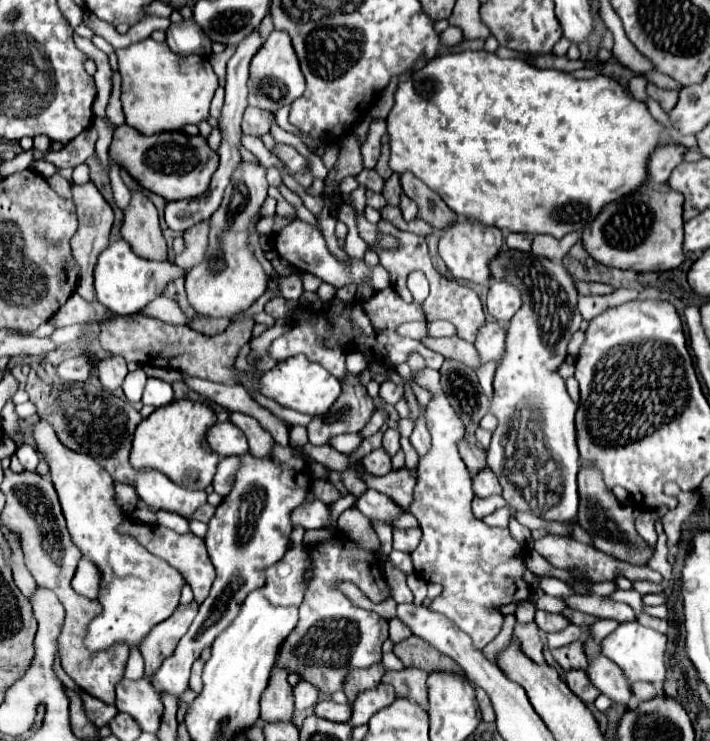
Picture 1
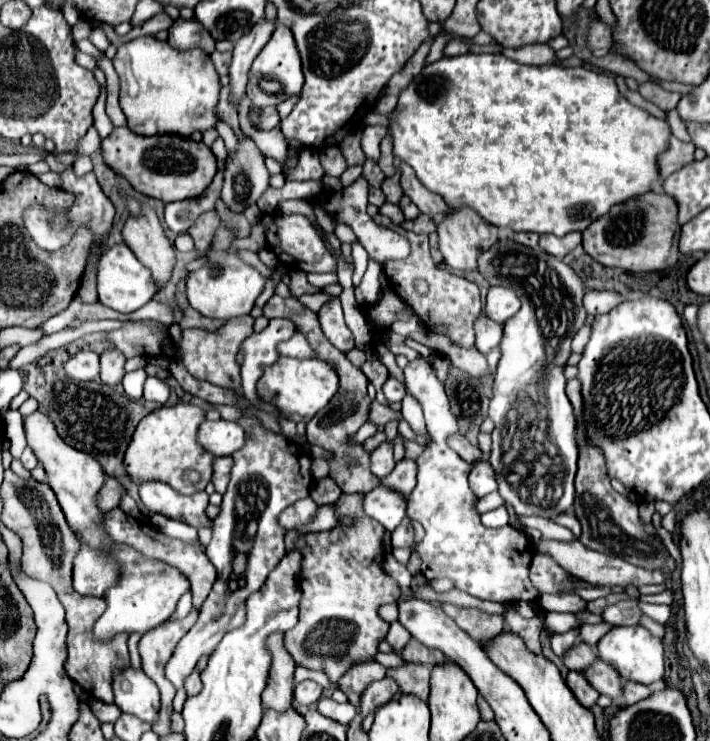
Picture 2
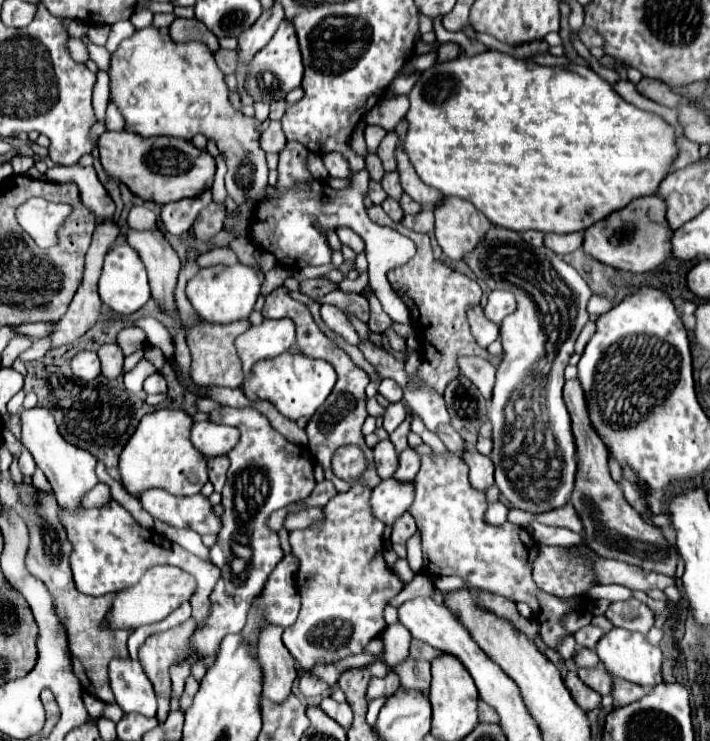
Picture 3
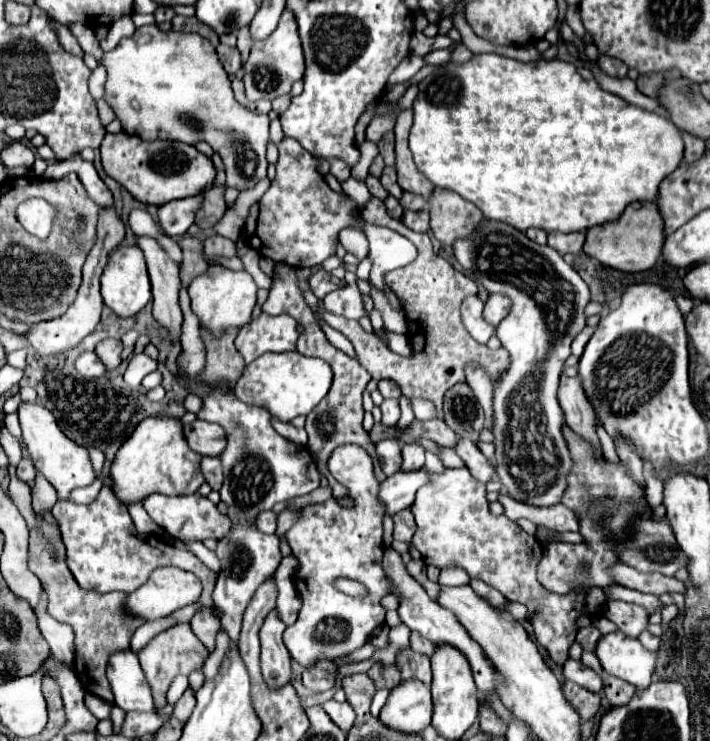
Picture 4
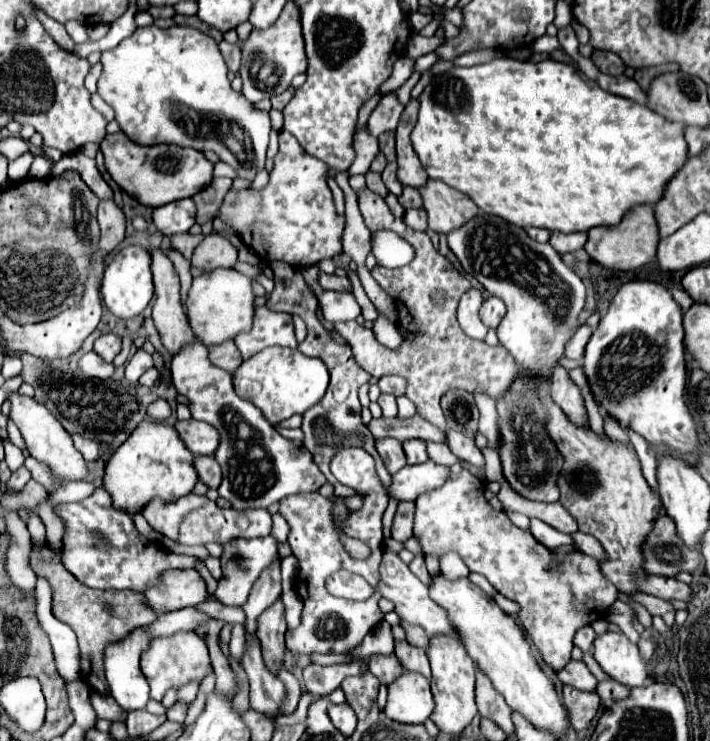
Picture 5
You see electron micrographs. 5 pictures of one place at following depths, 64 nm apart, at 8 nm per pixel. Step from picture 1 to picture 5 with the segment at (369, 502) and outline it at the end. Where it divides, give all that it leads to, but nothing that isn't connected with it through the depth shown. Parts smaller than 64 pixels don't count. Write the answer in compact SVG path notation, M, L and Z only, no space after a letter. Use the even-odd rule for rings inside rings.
M426 460L422 464L408 464L400 472L394 474L392 484L388 488L390 496L396 500L416 500L420 494L440 488L450 474L448 466L436 464L434 460Z

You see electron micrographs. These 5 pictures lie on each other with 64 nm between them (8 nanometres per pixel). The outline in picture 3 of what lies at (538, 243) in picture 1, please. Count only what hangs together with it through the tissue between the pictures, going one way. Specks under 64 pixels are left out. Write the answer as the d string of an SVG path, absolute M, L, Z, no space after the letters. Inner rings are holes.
M572 232L572 234L546 234L544 236L544 246L554 250L558 256L570 254L578 248L582 248L582 232Z

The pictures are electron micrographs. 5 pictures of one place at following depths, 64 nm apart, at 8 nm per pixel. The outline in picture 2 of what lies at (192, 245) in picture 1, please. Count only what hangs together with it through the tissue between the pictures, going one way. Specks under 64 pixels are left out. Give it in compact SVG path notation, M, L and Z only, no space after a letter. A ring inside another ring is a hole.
M216 210L204 212L204 214L196 220L196 224L188 230L188 234L194 238L196 250L200 250L200 252L204 254L204 252L210 248L212 238L214 238L218 226L220 226L220 216L218 216Z

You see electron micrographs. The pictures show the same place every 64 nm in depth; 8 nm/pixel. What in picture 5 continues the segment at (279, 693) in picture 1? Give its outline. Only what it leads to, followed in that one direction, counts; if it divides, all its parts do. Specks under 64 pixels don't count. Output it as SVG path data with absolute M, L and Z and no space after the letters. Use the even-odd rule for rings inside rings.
M278 598L270 608L266 608L258 616L258 628L256 628L256 636L260 638L264 650L264 662L270 666L272 674L278 674L278 668L284 662L284 646L286 646L284 634L286 634L284 604Z

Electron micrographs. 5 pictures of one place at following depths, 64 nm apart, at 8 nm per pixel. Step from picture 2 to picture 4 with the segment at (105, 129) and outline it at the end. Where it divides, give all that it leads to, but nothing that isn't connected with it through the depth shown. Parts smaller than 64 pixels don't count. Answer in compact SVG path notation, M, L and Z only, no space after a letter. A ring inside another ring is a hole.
M98 64L96 70L92 70L90 82L88 82L90 94L92 94L94 98L102 98L102 96L104 96L104 80L106 80L106 68L104 68L102 64Z

